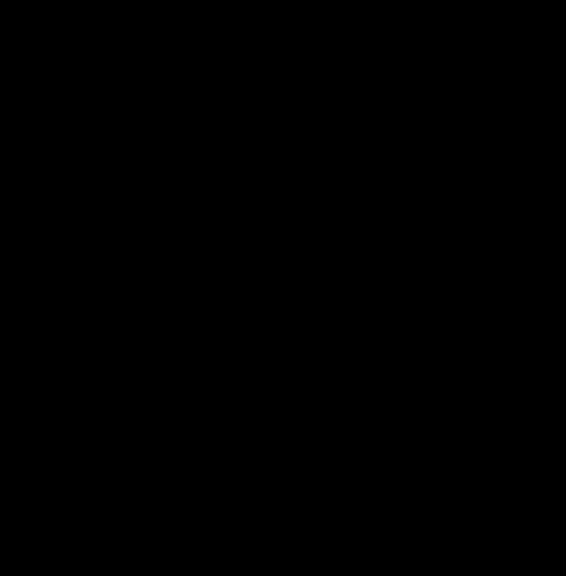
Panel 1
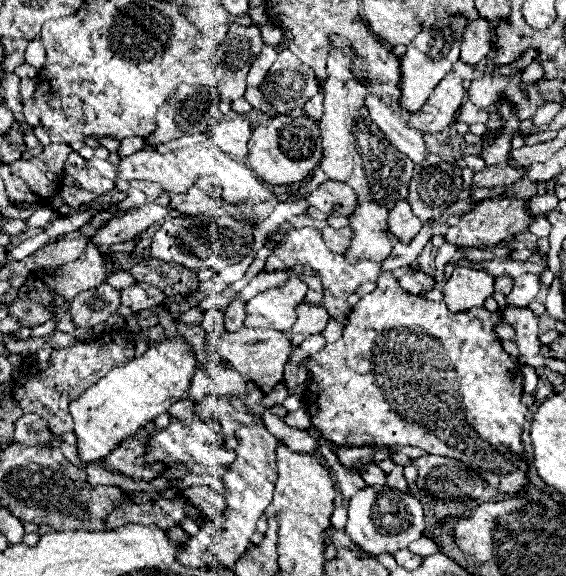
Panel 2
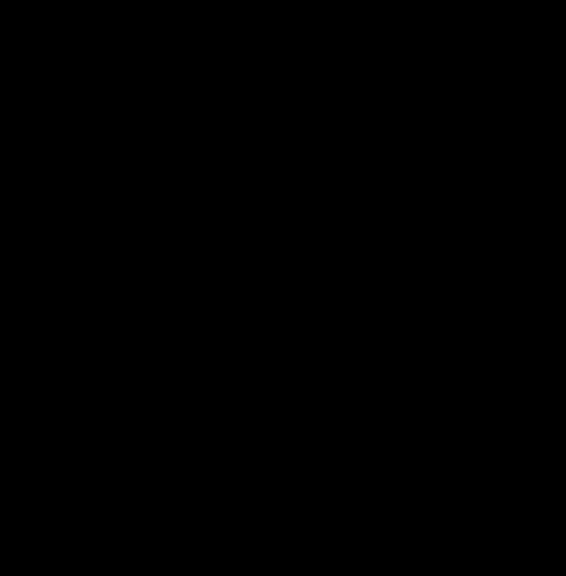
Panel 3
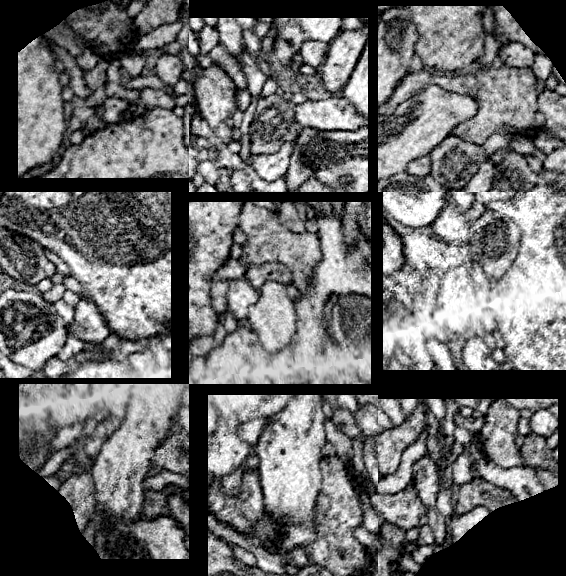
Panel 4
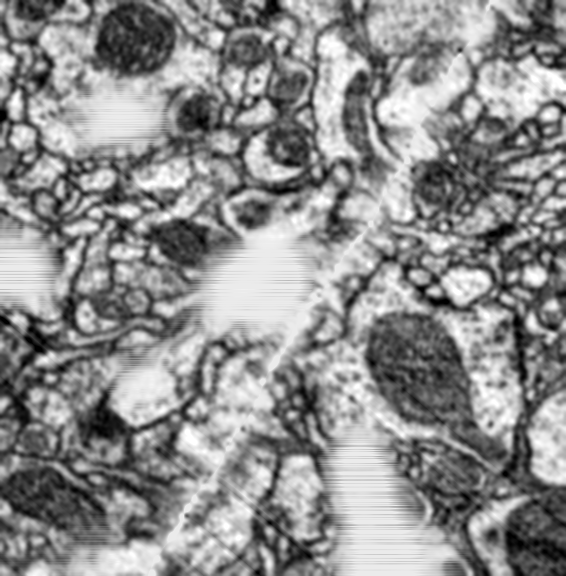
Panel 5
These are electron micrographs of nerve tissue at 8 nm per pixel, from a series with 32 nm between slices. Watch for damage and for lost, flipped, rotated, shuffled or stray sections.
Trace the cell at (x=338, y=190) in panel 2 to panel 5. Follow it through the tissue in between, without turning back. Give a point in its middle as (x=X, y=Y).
(x=359, y=205)

